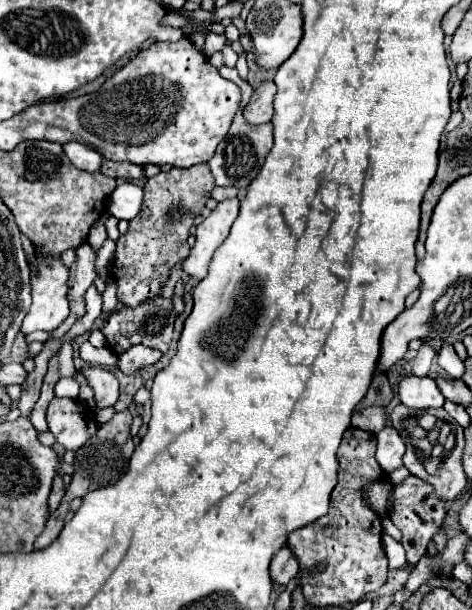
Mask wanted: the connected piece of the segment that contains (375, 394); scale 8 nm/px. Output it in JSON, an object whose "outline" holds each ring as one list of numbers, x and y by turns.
{"outline":[[381,371,375,375,369,391,367,391,367,397,359,403,359,407,371,407,371,405,379,405,379,407,387,407,393,399,393,387,389,383,389,377,387,377,387,371]]}

